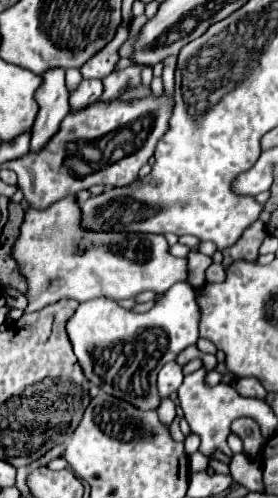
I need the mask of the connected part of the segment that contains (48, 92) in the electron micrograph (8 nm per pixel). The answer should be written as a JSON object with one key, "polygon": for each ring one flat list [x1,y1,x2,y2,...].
{"polygon":[[50,70,44,74,44,84,38,88,36,102,40,106,38,122,34,122,30,152,38,152,50,142,50,138,60,130,60,122,70,112,70,94,64,84,64,70]]}

